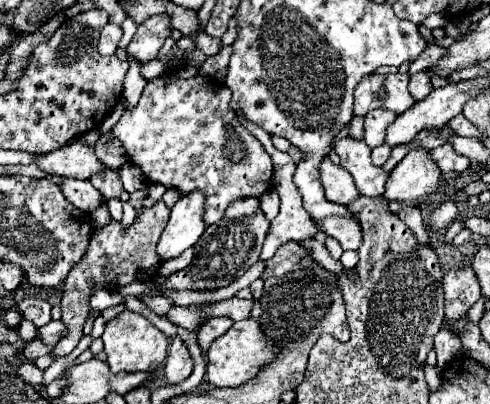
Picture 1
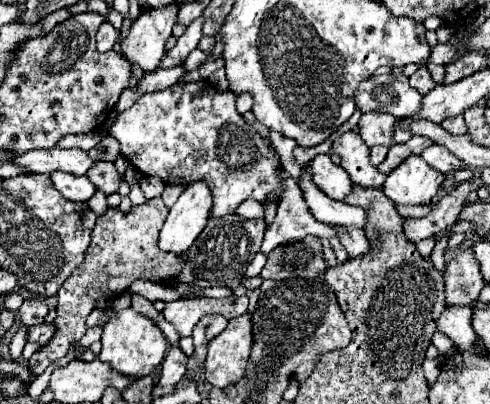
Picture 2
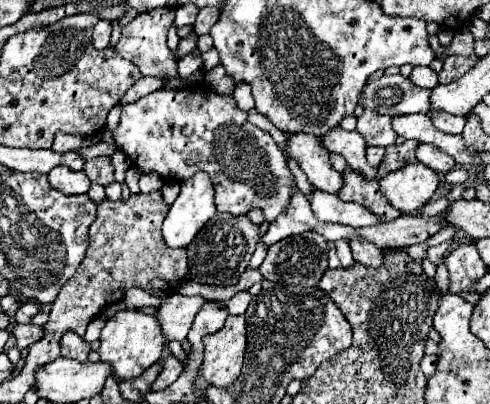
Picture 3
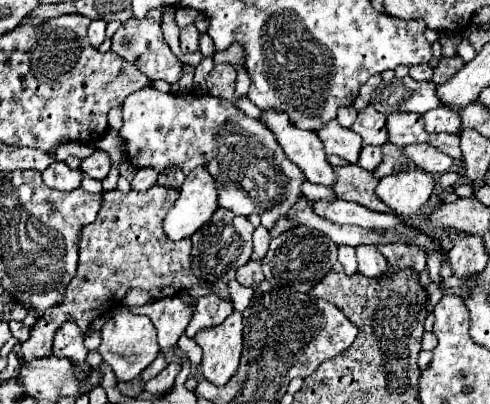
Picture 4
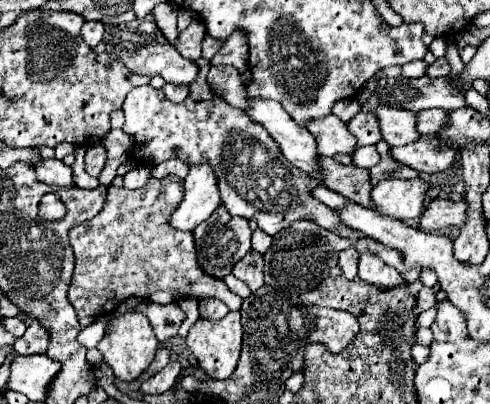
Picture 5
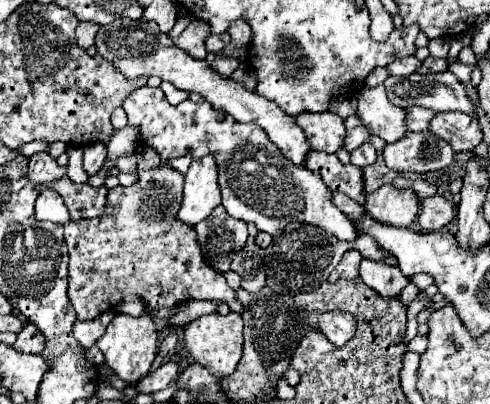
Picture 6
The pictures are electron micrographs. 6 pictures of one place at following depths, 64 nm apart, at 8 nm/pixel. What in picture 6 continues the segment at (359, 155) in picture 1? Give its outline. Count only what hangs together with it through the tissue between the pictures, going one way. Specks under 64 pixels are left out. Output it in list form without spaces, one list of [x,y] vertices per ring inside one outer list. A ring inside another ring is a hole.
[[[332,112],[296,116],[296,124],[306,132],[308,142],[318,152],[334,154],[344,146],[344,120]]]

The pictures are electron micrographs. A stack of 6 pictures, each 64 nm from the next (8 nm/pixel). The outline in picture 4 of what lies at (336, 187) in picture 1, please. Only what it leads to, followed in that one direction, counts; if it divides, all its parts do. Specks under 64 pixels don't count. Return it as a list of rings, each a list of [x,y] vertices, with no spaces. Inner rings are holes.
[[[264,110],[262,120],[274,132],[286,156],[304,172],[306,180],[312,184],[322,184],[332,188],[336,184],[334,168],[326,160],[316,132],[306,132],[288,122],[288,116],[280,110]]]

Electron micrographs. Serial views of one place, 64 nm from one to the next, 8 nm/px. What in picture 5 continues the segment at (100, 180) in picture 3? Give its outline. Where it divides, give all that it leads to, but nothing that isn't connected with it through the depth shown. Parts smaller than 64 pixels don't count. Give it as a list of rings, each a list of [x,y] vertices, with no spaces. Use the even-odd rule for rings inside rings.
[[[100,144],[90,146],[86,150],[86,172],[90,176],[98,178],[100,172],[102,172],[102,168],[104,168],[104,164],[106,164],[106,150]]]

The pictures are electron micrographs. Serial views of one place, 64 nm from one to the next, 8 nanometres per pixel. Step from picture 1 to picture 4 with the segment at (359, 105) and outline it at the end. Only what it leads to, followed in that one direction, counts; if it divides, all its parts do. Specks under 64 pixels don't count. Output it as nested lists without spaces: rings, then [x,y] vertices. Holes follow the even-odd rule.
[[[410,76],[394,78],[390,84],[382,84],[376,90],[374,100],[370,104],[382,112],[418,112],[424,114],[432,108],[442,106],[436,96],[434,82],[416,82]]]

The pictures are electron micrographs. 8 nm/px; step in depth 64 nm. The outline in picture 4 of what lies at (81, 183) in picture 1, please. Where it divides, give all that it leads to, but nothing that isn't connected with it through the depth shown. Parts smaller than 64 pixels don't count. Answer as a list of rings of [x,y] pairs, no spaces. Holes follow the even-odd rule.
[[[54,162],[50,168],[42,172],[42,178],[46,186],[54,190],[64,190],[64,192],[76,190],[82,184],[82,172],[68,168],[64,162]]]

